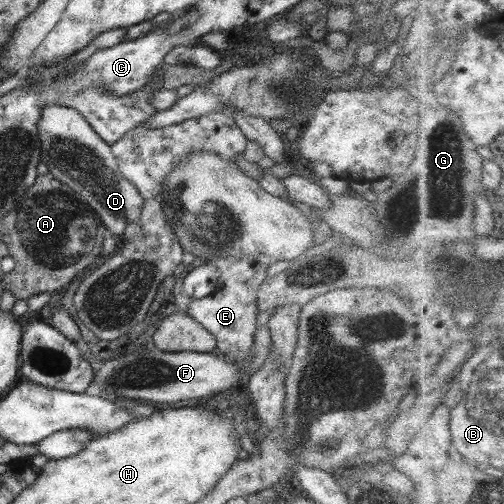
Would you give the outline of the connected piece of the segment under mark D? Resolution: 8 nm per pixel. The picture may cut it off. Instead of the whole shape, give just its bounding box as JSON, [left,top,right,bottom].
[37,104,143,238]

